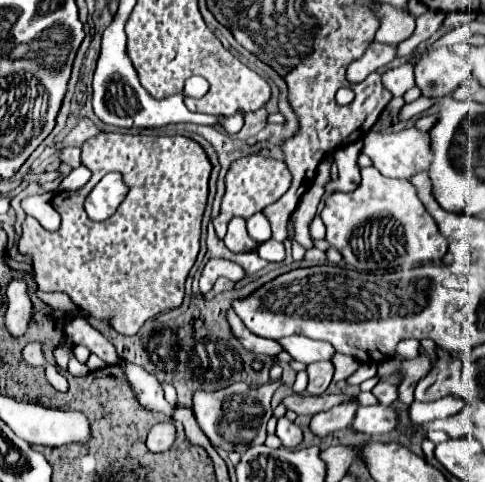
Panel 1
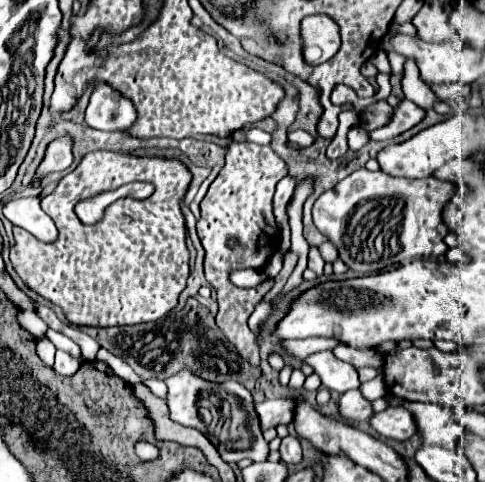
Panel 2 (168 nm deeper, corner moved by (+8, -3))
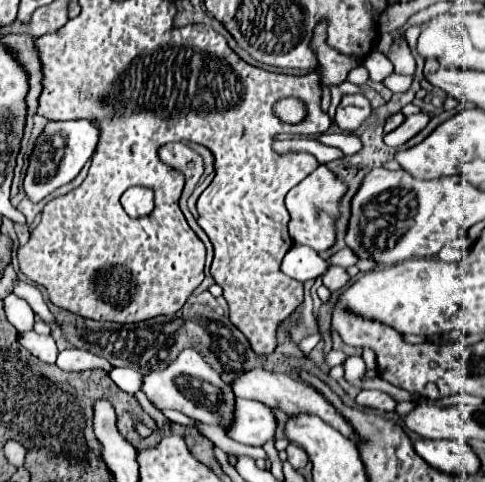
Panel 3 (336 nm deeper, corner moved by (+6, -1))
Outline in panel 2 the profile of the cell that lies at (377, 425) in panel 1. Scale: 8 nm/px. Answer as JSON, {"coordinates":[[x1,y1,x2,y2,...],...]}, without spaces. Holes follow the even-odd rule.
{"coordinates":[[390,406,384,412,372,416,370,426,380,434,394,440,408,440,418,432,414,416,404,406]]}

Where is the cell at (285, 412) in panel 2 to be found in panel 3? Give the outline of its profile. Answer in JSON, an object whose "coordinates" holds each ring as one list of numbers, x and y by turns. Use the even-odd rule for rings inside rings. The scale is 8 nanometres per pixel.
{"coordinates":[[238,398,234,428,230,428,228,436,244,445,261,447,267,441,275,441,276,428,278,420,272,408,256,400]]}

